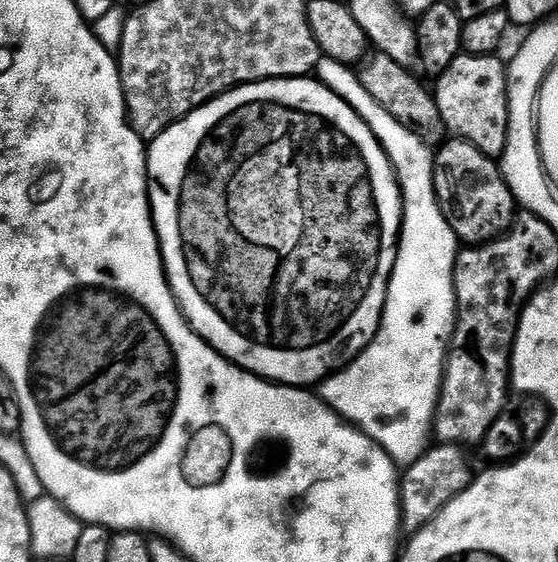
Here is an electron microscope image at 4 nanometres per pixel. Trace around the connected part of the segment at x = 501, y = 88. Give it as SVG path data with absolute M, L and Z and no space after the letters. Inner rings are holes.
M460 54L447 65L443 74L436 76L435 94L439 113L445 122L446 132L450 136L467 141L475 145L489 159L500 160L507 145L507 133L509 132L509 81L507 67L500 63L497 55L467 55Z

